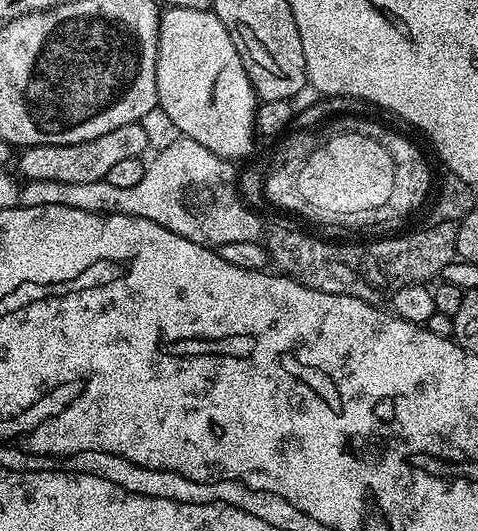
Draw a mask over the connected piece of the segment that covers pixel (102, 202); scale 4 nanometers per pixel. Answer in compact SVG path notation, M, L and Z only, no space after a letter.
M182 136L153 158L155 158L153 162L150 160L146 164L143 180L136 187L111 187L111 183L104 180L95 183L28 181L20 186L19 204L23 207L75 207L79 211L118 213L151 219L167 227L167 231L175 231L175 235L191 239L191 243L210 247L220 247L223 243L247 243L262 236L260 219L241 199L239 173L236 168L233 170L234 162L230 158L215 155L215 151L207 151L203 143L195 143L195 139Z

